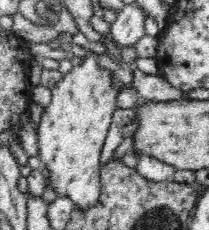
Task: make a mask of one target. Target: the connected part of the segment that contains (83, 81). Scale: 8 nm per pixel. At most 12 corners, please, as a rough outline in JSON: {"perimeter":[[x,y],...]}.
{"perimeter":[[89,51],[52,85],[38,158],[58,196],[98,203],[118,89]]}

